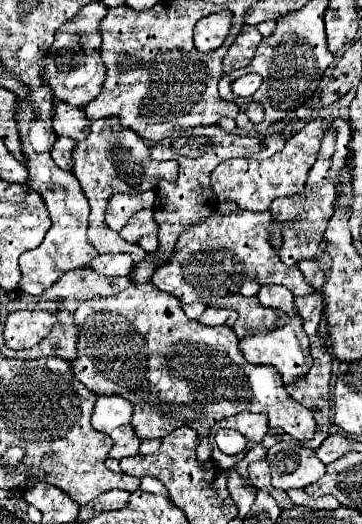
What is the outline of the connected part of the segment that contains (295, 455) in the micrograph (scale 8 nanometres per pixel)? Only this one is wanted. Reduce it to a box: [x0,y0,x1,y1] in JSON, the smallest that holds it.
[267,443,325,489]

